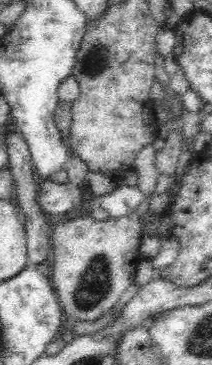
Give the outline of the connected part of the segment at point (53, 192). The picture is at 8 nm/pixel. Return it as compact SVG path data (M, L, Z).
M46 181L46 183L43 182L40 185L36 201L44 213L60 215L66 213L66 211L70 211L72 207L78 208L80 206L80 202L83 201L83 189L75 187L68 182L55 183L52 181Z

